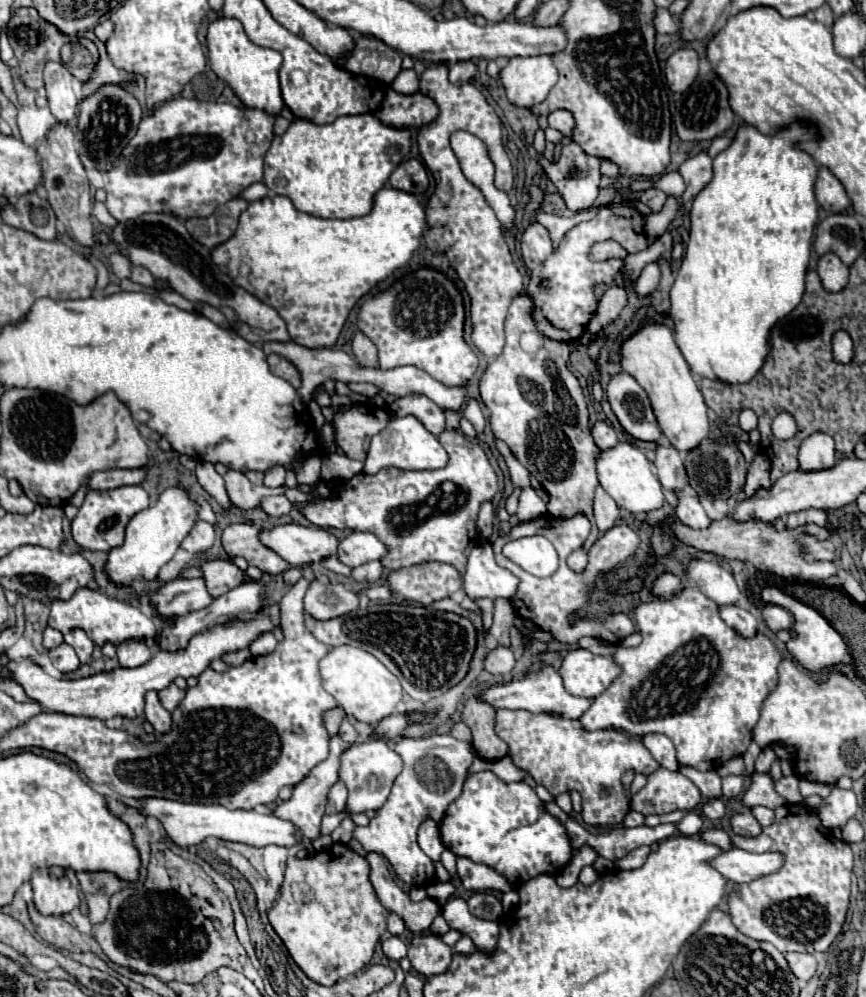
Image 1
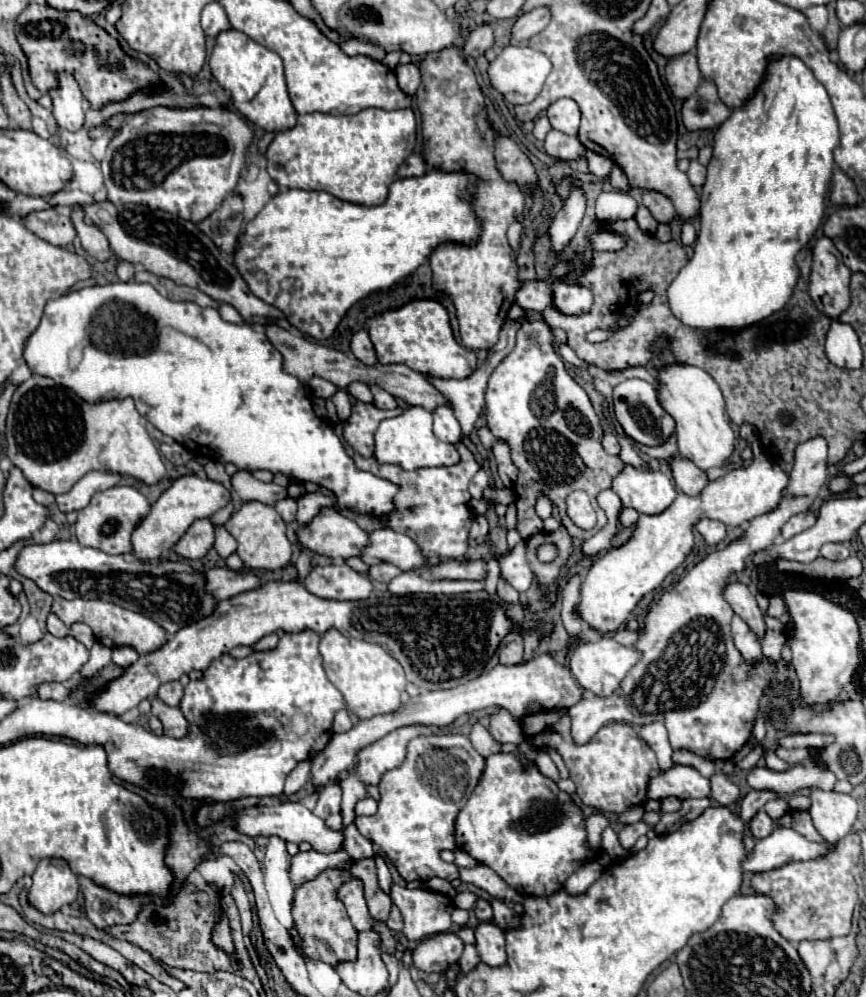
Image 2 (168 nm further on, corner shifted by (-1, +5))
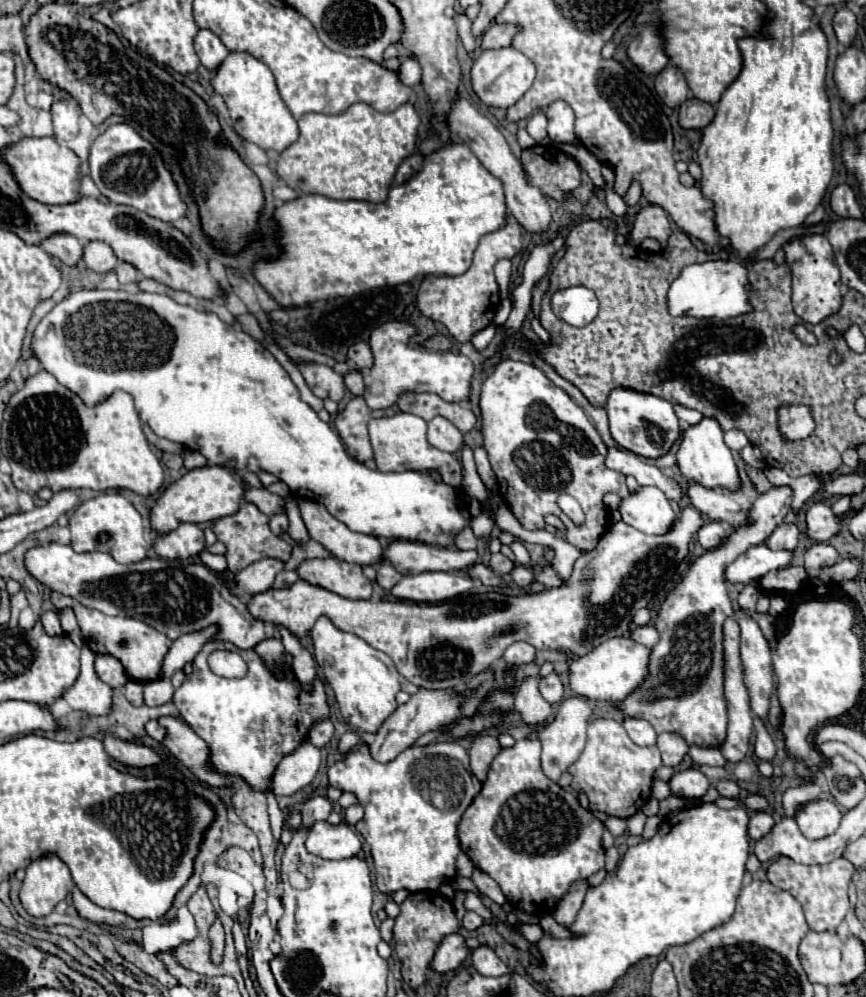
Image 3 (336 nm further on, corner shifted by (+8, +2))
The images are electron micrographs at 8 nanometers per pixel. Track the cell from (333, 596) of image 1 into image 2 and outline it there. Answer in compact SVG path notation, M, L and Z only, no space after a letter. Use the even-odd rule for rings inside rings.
M347 563L343 565L317 565L305 577L303 585L317 597L335 601L367 599L373 591L369 577L353 571Z

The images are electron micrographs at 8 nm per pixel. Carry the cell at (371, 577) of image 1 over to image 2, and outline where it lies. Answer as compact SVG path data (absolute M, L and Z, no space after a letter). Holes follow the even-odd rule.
M379 563L369 569L369 577L373 577L375 581L383 581L383 583L389 583L393 577L397 577L401 573L403 571L399 571L399 567L395 567L393 563Z

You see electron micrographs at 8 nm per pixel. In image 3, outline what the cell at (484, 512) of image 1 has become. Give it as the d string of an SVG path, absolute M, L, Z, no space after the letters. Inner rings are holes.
M398 412L390 418L370 420L370 442L374 448L374 460L380 472L406 472L406 470L436 470L442 480L454 488L462 484L462 462L448 452L442 452L428 444L426 440L426 422L408 412Z

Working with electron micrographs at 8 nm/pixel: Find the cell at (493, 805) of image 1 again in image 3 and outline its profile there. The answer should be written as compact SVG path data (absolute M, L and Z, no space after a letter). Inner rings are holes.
M518 740L512 748L498 752L482 784L482 790L466 808L458 824L462 852L474 862L478 870L486 872L498 882L514 908L536 916L550 914L558 898L566 894L566 886L570 886L570 882L586 880L604 868L602 832L604 824L590 810L580 808L578 796L574 792L560 788L556 782L552 784L552 780L542 774L538 740Z

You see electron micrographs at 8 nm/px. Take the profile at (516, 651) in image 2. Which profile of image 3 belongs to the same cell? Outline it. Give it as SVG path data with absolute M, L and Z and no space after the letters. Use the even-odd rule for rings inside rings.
M514 642L512 646L506 648L504 652L504 660L508 664L526 664L526 662L532 662L536 656L536 650L534 646L530 646L528 642Z

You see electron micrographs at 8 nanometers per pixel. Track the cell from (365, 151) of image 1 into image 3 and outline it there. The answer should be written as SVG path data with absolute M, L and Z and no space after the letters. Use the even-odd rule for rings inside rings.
M364 102L350 106L338 116L308 112L298 120L298 142L280 152L276 174L288 182L292 190L302 194L380 204L388 196L398 164L416 150L418 124L420 120L412 104L402 104L386 114Z

